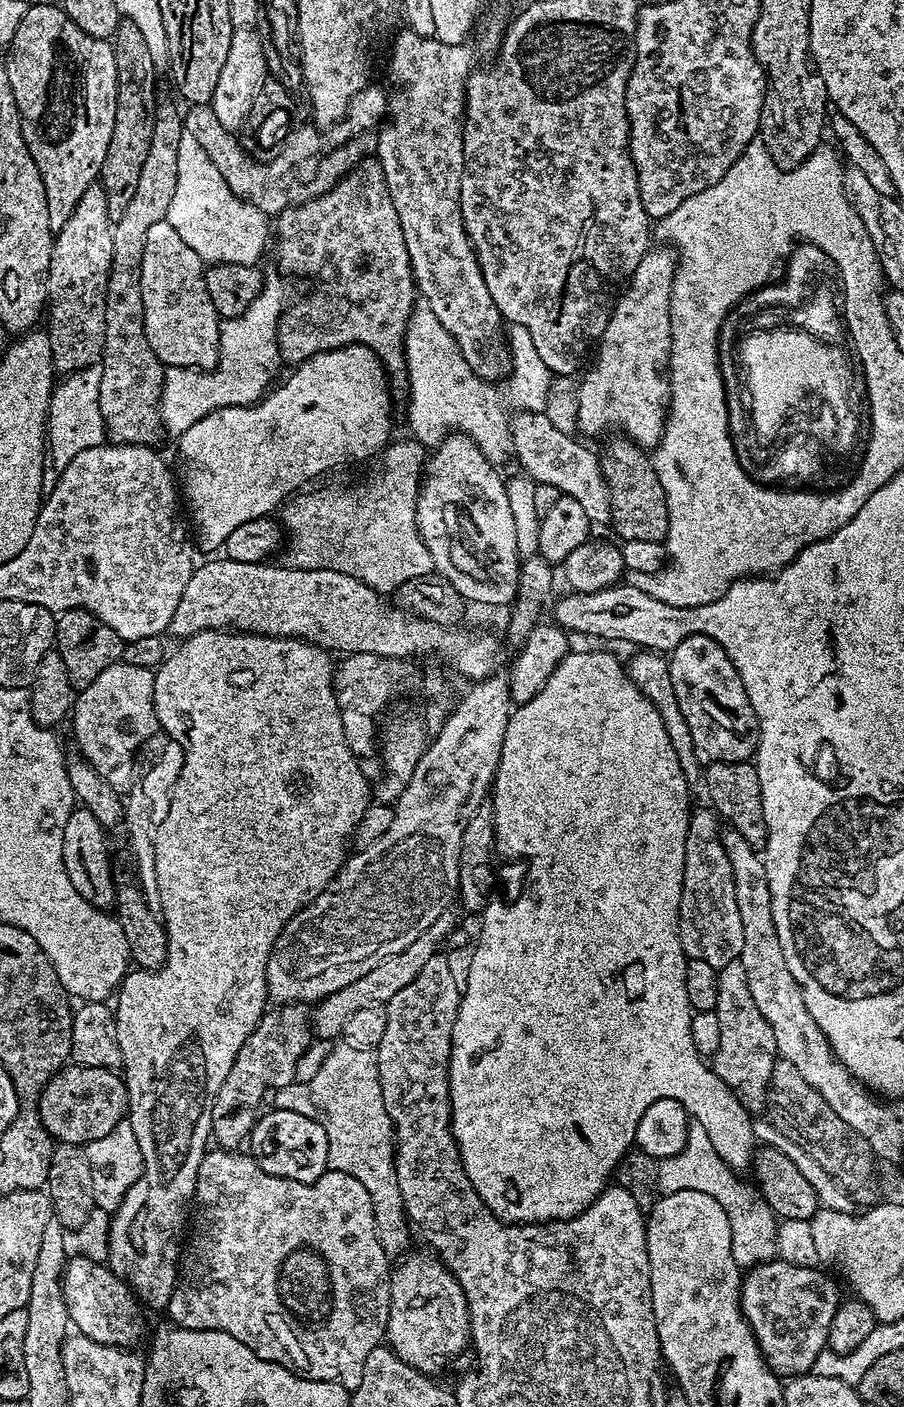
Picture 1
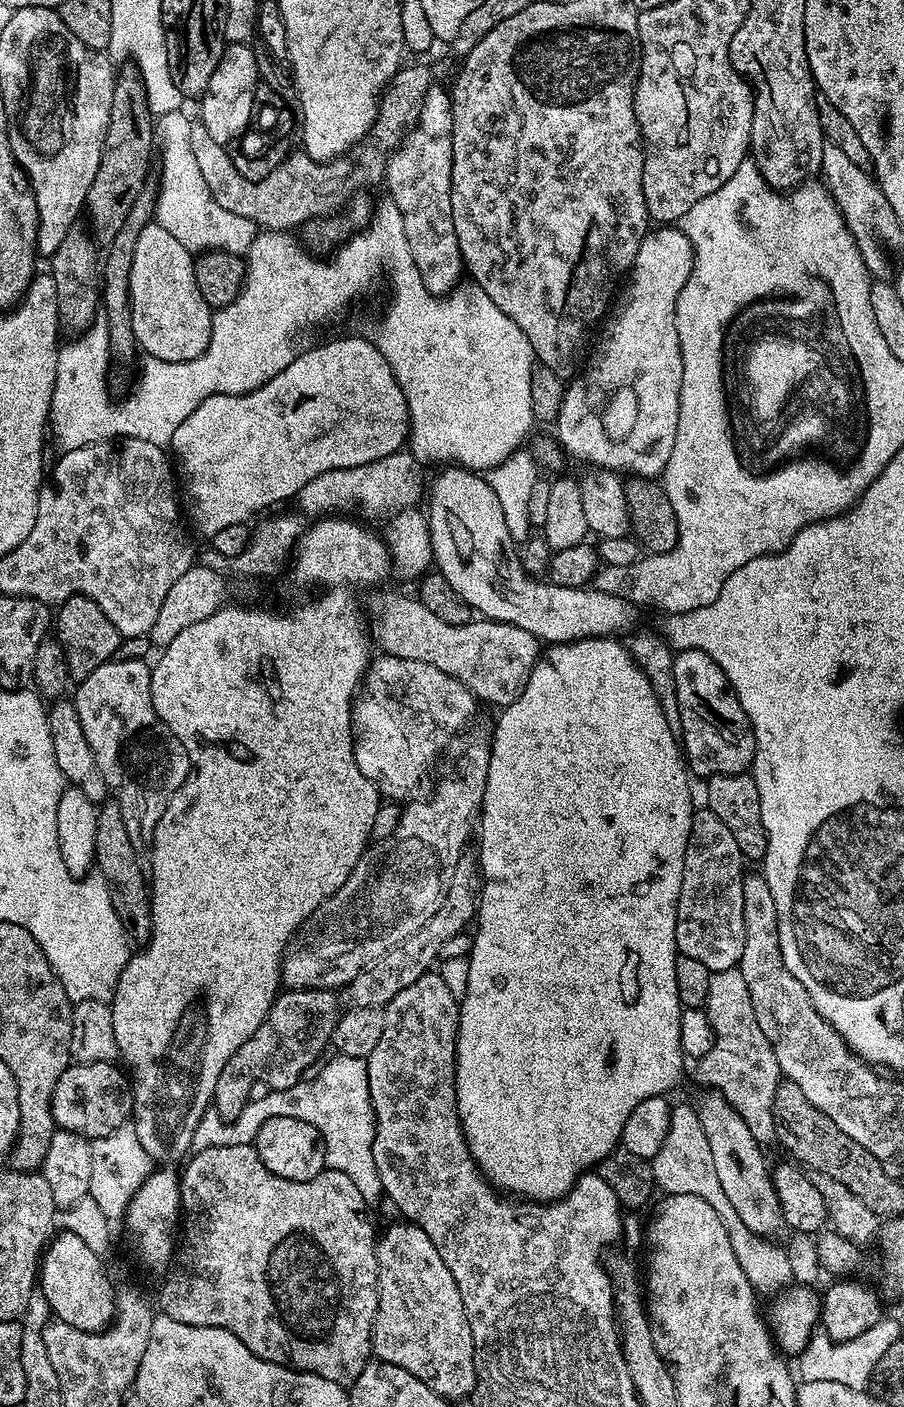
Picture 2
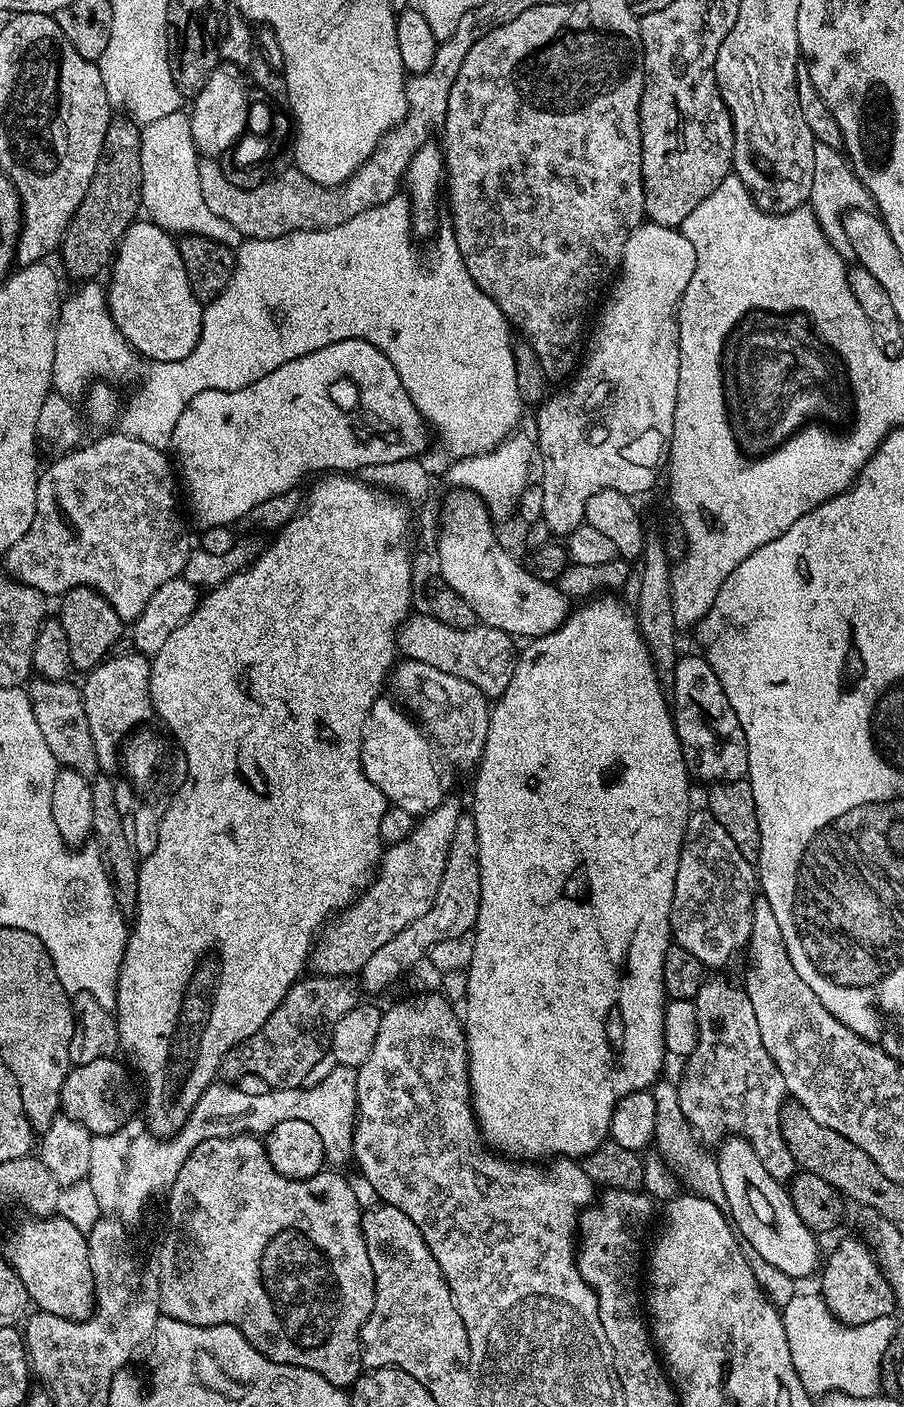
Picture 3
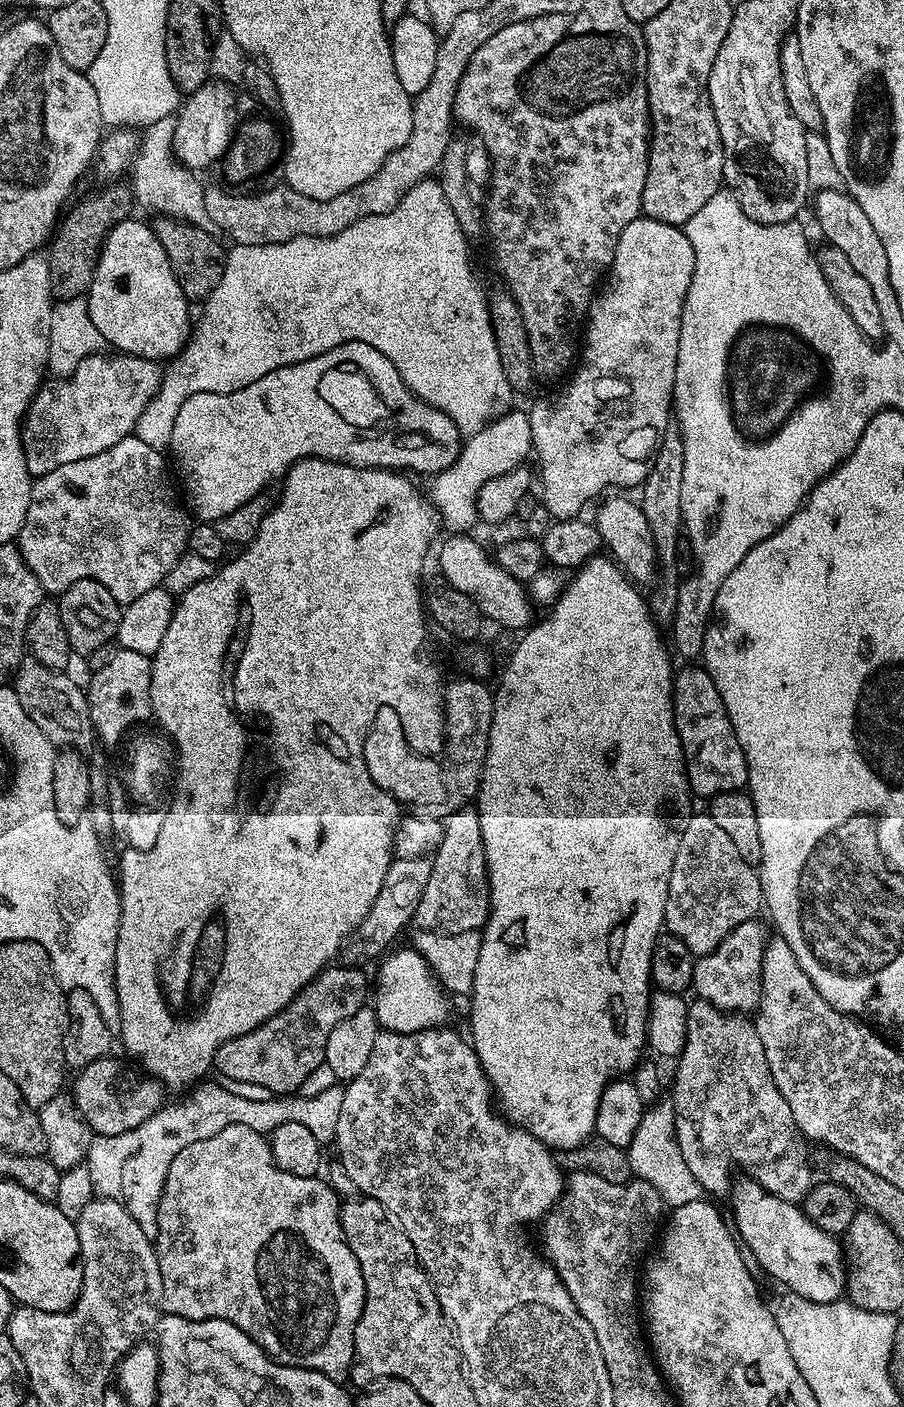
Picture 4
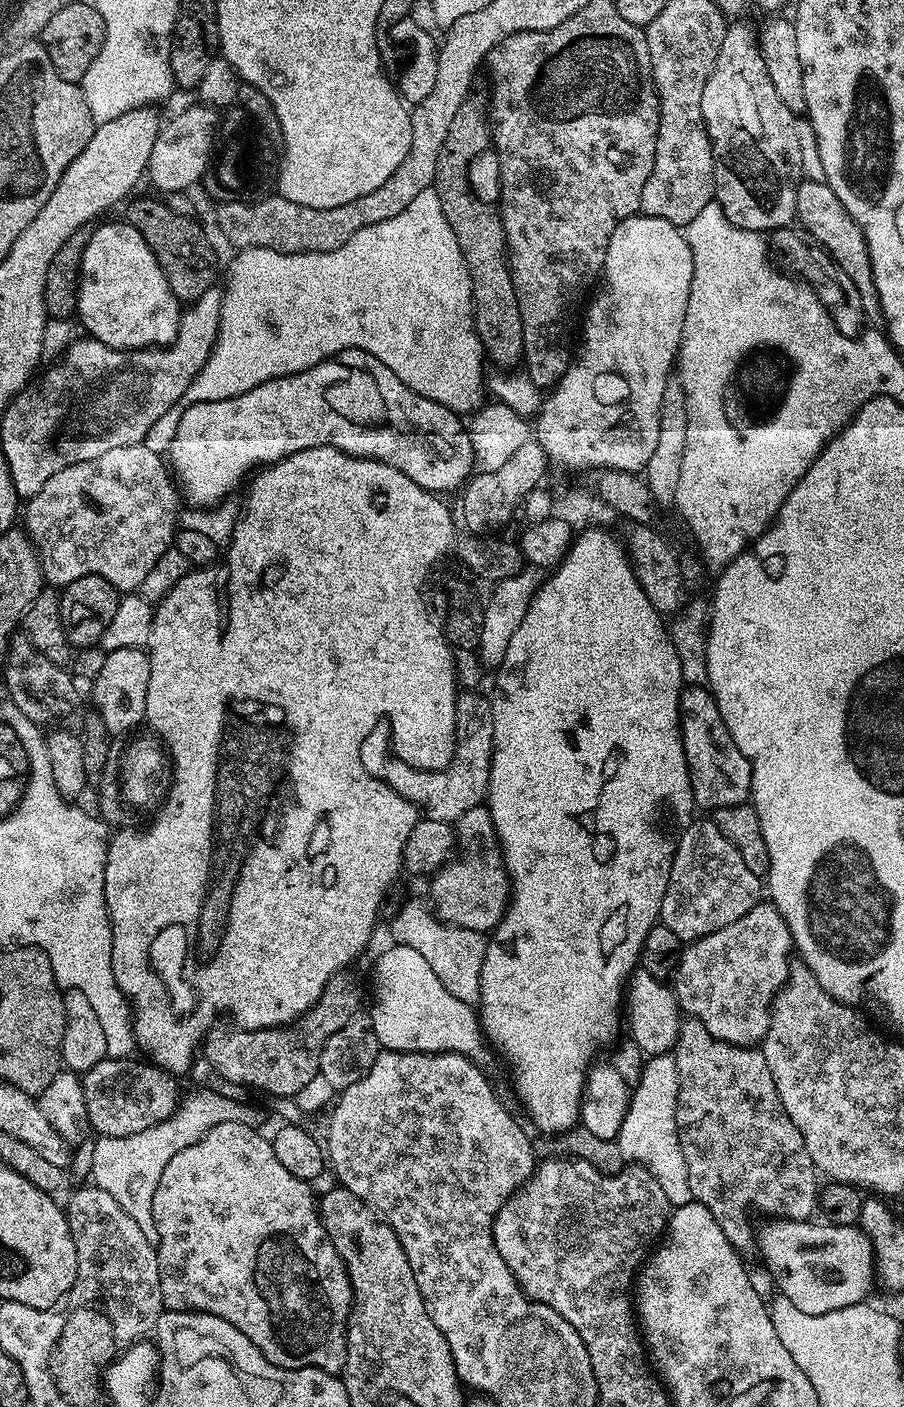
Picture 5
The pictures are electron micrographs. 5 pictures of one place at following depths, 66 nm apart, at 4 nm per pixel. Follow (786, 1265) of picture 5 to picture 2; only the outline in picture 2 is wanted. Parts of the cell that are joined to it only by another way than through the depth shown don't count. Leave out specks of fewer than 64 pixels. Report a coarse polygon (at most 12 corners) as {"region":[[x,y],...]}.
{"region":[[719,1092],[699,1105],[718,1182],[765,1238],[785,1223],[770,1164]]}

